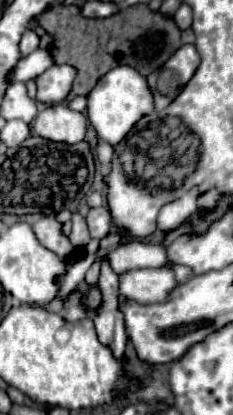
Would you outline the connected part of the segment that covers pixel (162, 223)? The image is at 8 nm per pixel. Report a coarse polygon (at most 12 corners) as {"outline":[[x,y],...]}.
{"outline":[[206,189],[164,205],[158,215],[162,231],[186,223],[196,209],[196,197]]}

